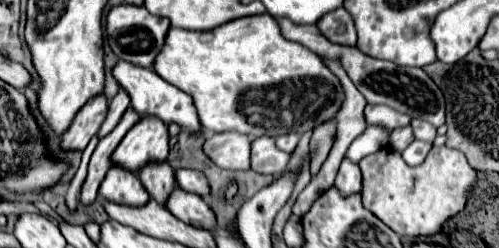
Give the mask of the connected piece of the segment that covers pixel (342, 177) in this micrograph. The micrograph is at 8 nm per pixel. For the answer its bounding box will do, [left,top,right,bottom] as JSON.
[334,160,362,194]

